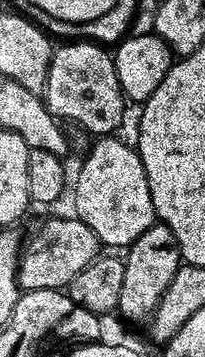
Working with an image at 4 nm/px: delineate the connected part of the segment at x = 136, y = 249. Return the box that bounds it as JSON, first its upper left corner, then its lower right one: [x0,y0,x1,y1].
[118,222,180,321]

